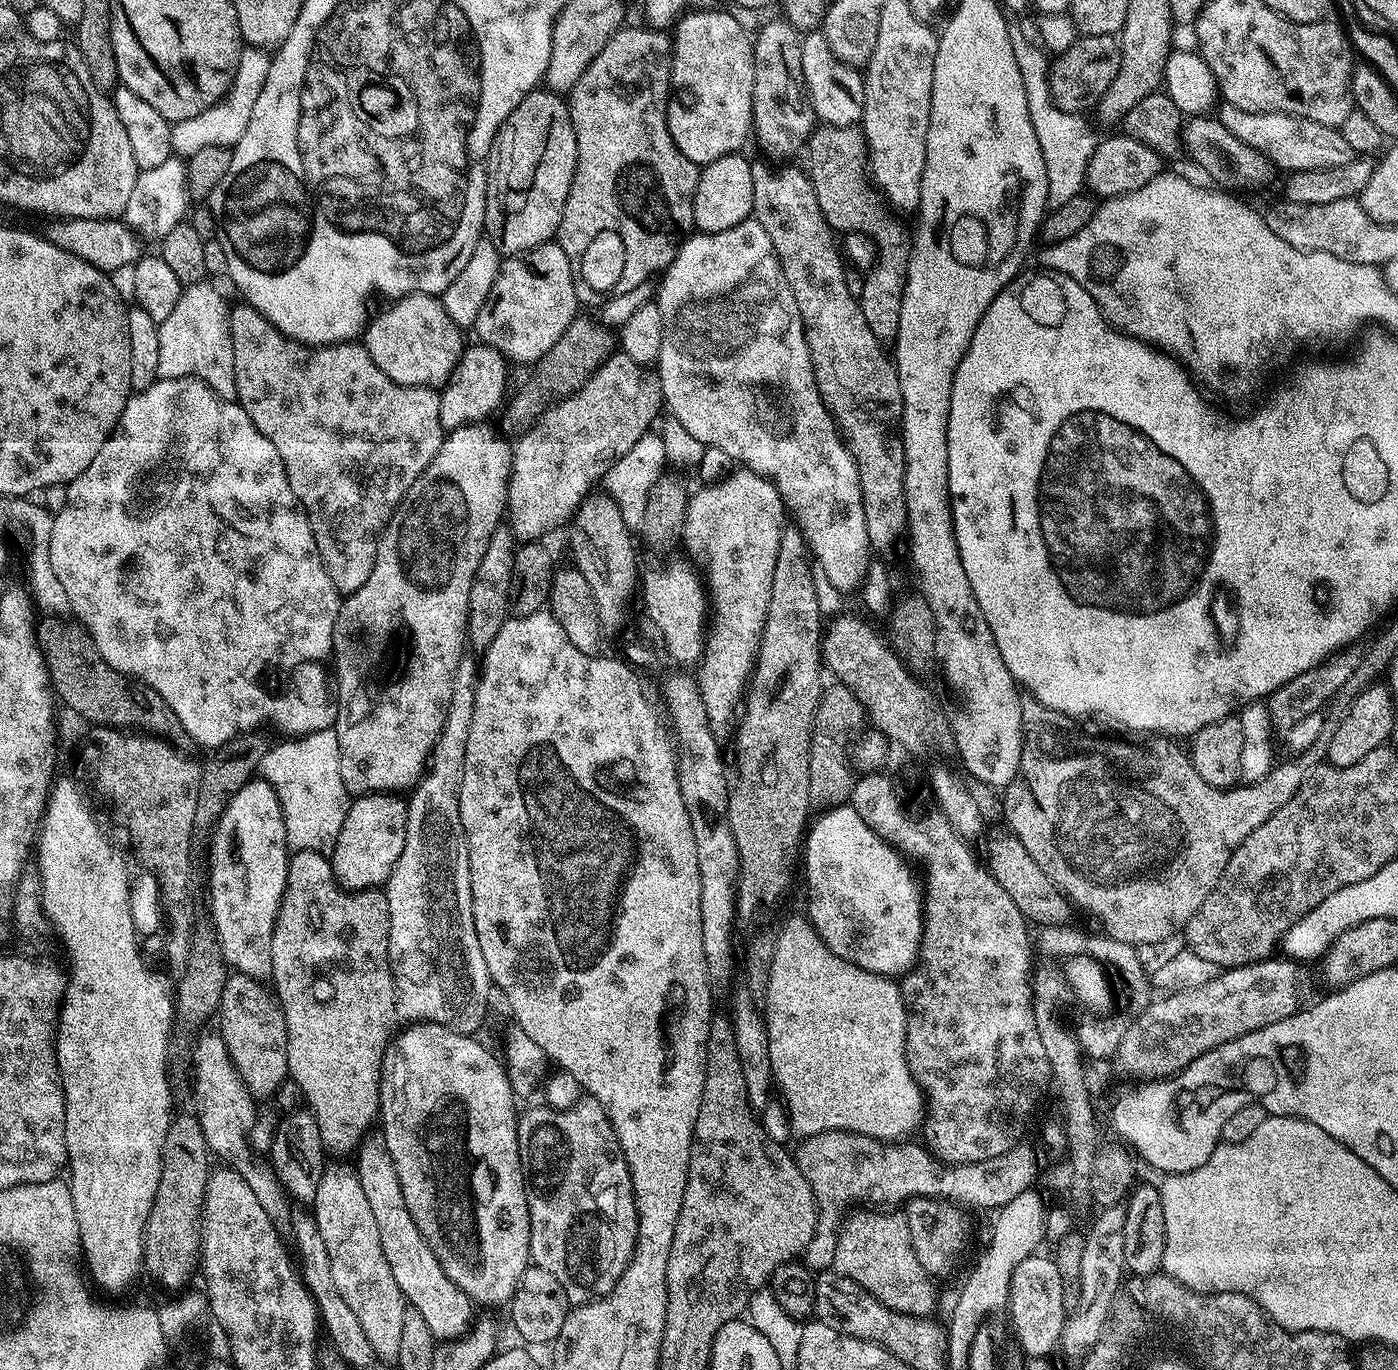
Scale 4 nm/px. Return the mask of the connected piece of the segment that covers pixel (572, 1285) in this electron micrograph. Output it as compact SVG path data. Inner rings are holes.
M585 1095L567 1110L553 1110L547 1106L530 1109L519 1117L516 1133L530 1216L528 1254L531 1263L558 1278L569 1305L589 1304L608 1295L631 1262L640 1233L630 1169L610 1118L596 1099Z

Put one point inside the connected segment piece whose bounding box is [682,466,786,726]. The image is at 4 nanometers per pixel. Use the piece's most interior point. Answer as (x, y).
(738, 522)

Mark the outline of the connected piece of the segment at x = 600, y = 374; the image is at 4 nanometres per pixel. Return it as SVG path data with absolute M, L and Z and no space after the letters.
M619 350L605 358L580 389L555 403L553 408L552 405L545 407L536 423L515 441L511 449L512 475L508 477L506 520L520 542L536 542L555 528L563 529L581 501L603 481L613 462L629 452L642 434L649 432L657 423L656 415L660 408L662 412L665 407L659 375L651 367L634 362L634 358Z

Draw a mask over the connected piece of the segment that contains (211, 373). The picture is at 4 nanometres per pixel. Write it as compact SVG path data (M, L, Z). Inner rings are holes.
M212 282L190 284L178 298L174 311L162 322L158 334L158 374L166 378L192 376L210 385L219 396L236 400L234 346L228 333L229 305L224 305Z

